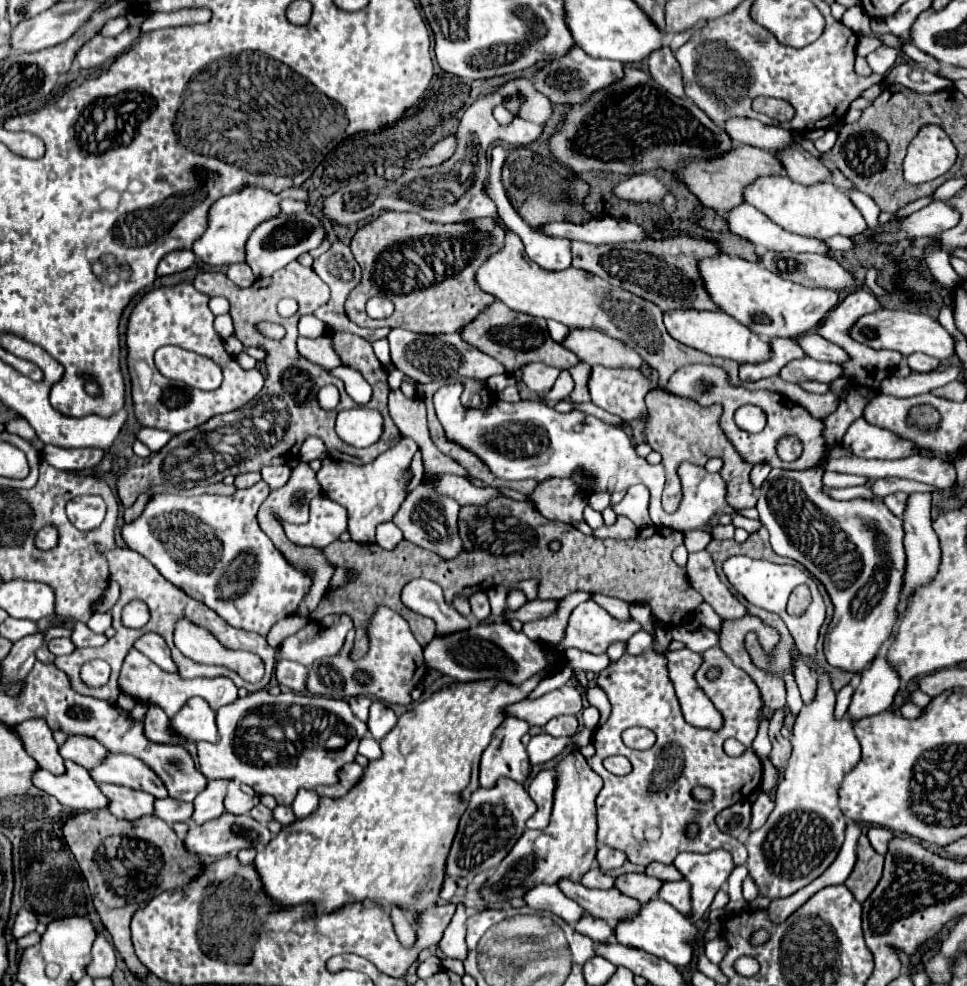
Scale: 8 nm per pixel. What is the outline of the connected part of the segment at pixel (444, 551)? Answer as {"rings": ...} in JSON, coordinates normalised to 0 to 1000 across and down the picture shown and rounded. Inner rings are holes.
{"rings":[[[436,489],[434,493],[430,493],[420,505],[420,509],[416,511],[416,515],[412,517],[407,531],[416,538],[420,548],[441,558],[453,560],[457,566],[472,566],[478,560],[476,546],[474,546],[474,533],[472,533],[476,511],[465,503],[449,503],[449,501],[451,501],[449,491]]]}

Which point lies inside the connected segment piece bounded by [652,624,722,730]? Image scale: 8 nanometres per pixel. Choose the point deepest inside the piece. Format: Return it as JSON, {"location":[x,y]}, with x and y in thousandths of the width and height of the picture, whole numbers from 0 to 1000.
{"location":[721,719]}

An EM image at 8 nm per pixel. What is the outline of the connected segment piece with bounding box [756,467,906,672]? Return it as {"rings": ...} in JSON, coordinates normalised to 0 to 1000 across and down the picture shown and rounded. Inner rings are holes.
{"rings":[[[849,474],[840,477],[807,477],[800,475],[786,495],[782,517],[788,533],[796,540],[798,558],[807,564],[827,570],[856,598],[862,611],[862,629],[858,633],[854,669],[871,680],[891,682],[906,665],[910,655],[920,647],[927,635],[927,615],[931,611],[937,562],[933,554],[933,527],[925,523],[908,505],[860,507],[849,500]]]}

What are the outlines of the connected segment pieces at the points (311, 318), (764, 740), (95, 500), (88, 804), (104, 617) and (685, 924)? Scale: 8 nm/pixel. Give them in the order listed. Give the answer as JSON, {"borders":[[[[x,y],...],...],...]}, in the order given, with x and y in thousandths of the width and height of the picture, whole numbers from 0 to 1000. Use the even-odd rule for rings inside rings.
{"borders":[[[[319,318],[319,320],[310,320],[308,335],[310,335],[310,341],[329,343],[335,337],[335,331],[333,331],[333,327],[325,318]]],[[[788,725],[784,746],[782,746],[782,751],[778,753],[778,763],[786,769],[786,773],[790,773],[790,771],[796,767],[796,761],[798,761],[796,751],[794,751],[794,737],[795,730]]],[[[81,503],[70,509],[68,521],[81,538],[95,538],[105,531],[110,511],[103,503]]],[[[68,771],[68,783],[64,787],[56,787],[48,781],[37,781],[33,787],[33,795],[56,807],[66,819],[72,822],[103,822],[110,819],[110,807],[101,801],[99,793],[93,789],[91,781]]],[[[110,621],[110,623],[95,623],[95,627],[89,631],[89,635],[95,641],[108,641],[114,635],[114,621]]],[[[676,911],[668,917],[662,919],[662,923],[647,933],[641,933],[635,939],[635,947],[637,953],[645,959],[654,959],[654,961],[662,961],[670,968],[676,968],[680,972],[691,974],[697,980],[709,980],[716,974],[718,968],[718,953],[720,953],[720,939],[705,929],[697,919],[693,919],[691,915]]]]}

